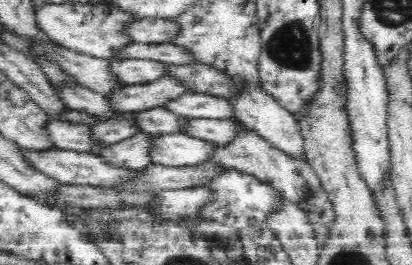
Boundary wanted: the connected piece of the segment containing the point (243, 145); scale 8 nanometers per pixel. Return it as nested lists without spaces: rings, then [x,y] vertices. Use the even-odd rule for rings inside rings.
[[[254,131],[242,133],[232,144],[218,145],[215,153],[216,156],[212,158],[212,161],[224,163],[226,167],[271,184],[276,187],[284,200],[294,203],[302,209],[314,231],[315,239],[321,247],[324,246],[336,220],[336,211],[316,170],[303,160],[295,160],[285,156],[284,152],[274,148],[272,144],[258,136]]]

